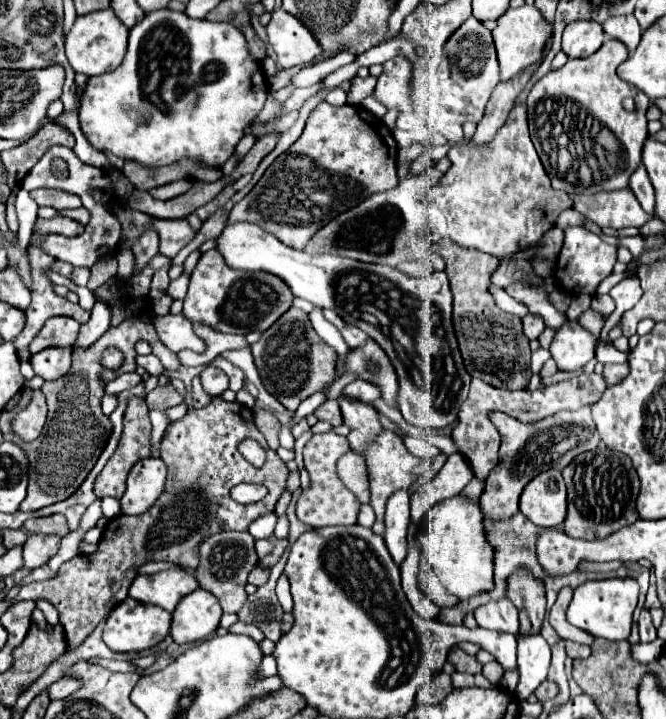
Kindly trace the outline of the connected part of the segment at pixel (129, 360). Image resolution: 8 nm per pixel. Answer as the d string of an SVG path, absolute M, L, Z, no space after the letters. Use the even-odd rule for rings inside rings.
M125 318L119 326L109 328L91 348L79 350L73 354L73 366L71 370L53 382L43 384L43 394L47 398L49 406L49 416L47 424L41 432L41 436L33 442L21 442L25 448L25 454L29 456L29 488L27 496L21 502L21 512L33 512L45 506L51 506L55 502L61 502L69 498L71 494L77 492L77 488L83 484L87 474L93 470L97 458L101 456L111 432L113 424L109 416L101 412L101 398L105 394L105 384L111 382L113 378L125 374L125 372L135 372L135 342L147 340L157 356L165 356L167 348L161 344L153 324L147 324L139 318ZM107 346L117 346L125 354L125 362L119 370L105 370L99 364L99 356L103 348Z

